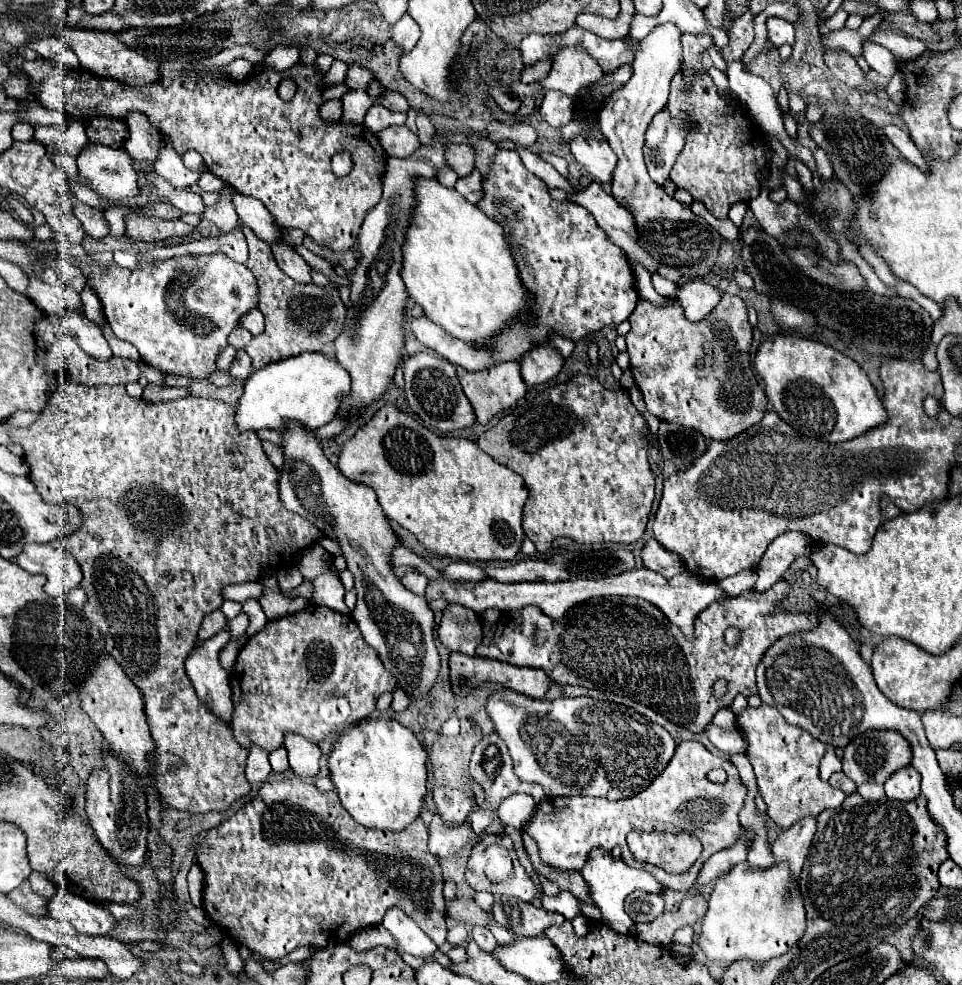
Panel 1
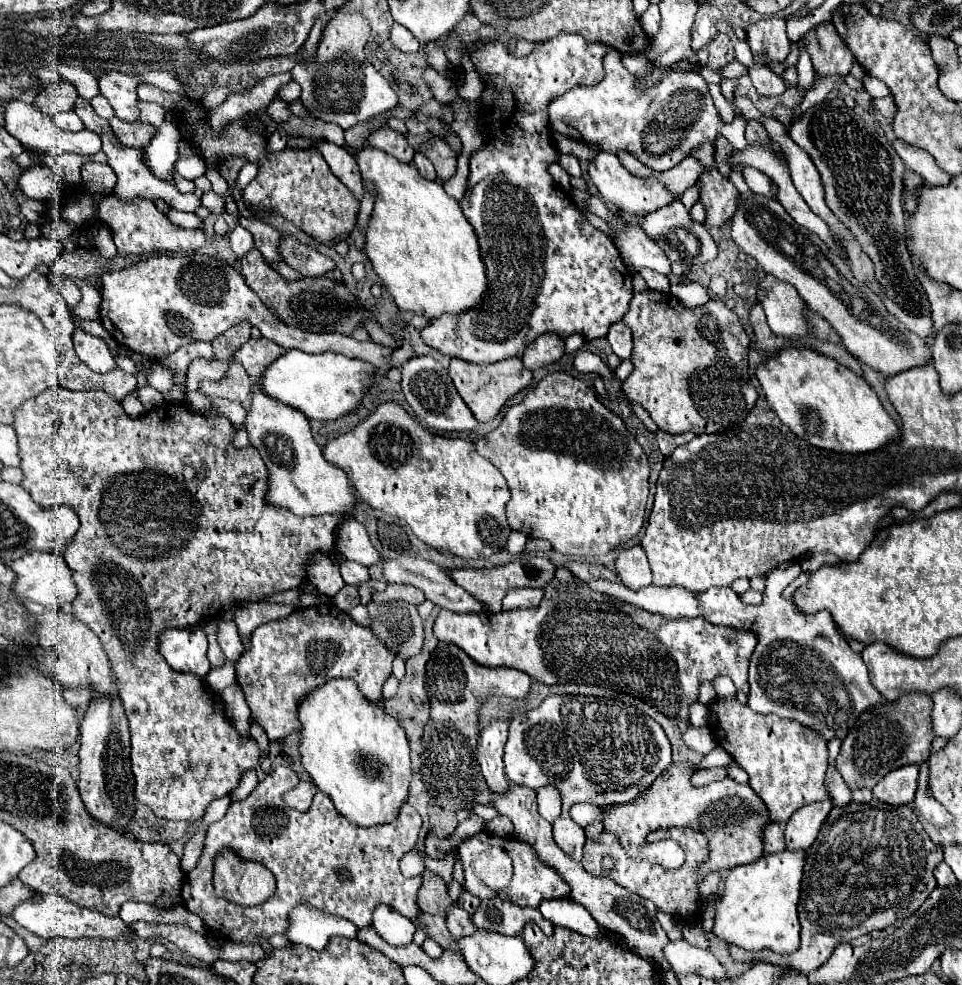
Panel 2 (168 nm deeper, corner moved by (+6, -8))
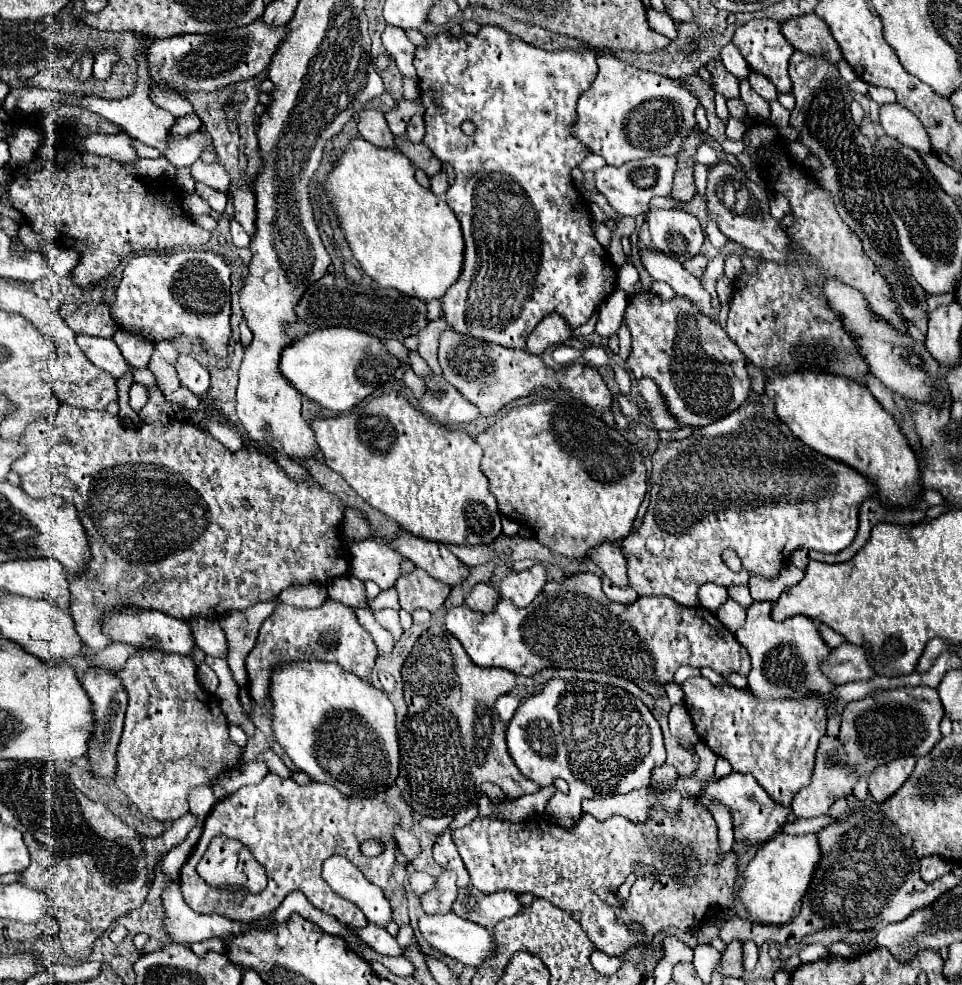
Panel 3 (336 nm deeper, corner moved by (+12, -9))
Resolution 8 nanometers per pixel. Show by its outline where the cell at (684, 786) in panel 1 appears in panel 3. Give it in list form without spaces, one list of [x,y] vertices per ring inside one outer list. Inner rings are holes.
[[[732,772],[730,776],[724,776],[708,784],[698,800],[704,808],[708,808],[710,802],[728,806],[732,814],[732,824],[734,824],[734,840],[736,844],[742,844],[742,846],[762,846],[764,842],[768,842],[784,826],[790,814],[790,808],[780,808],[778,804],[774,804],[764,792],[764,788],[760,788],[760,784],[756,784],[752,776],[738,774],[738,772]]]

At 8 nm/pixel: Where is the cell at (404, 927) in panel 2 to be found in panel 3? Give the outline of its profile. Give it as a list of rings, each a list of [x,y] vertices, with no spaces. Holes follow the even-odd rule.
[[[330,856],[322,866],[322,878],[336,894],[354,902],[370,924],[386,928],[392,922],[392,908],[384,892],[370,884],[364,874],[346,858]]]

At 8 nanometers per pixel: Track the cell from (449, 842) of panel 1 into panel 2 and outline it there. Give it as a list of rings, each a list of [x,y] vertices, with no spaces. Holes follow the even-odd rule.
[[[412,849],[410,853],[406,853],[400,859],[400,871],[406,877],[414,877],[414,875],[422,875],[424,873],[424,863],[422,863],[422,857],[420,857],[418,849]]]

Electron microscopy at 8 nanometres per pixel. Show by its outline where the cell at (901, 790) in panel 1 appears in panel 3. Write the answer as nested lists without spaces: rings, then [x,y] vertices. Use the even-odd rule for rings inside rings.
[[[908,756],[904,760],[896,760],[892,764],[876,768],[876,772],[872,772],[872,776],[868,778],[868,790],[872,800],[876,804],[880,804],[882,800],[888,800],[910,778],[914,770],[914,762],[916,760]]]

